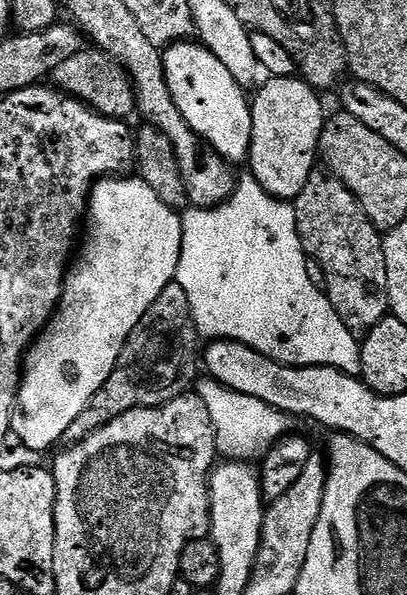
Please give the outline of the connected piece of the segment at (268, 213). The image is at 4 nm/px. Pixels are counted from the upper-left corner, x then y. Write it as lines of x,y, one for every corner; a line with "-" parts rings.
243,173
242,178
237,179
233,194
227,202
221,202
219,206
213,208
190,208
182,214
182,251
178,261
178,273
176,281
180,288
184,288
188,296
190,311
194,317
194,324
198,327
198,333
203,339
217,340
220,338
231,338
234,342
248,344
256,352
268,356
277,362
283,362
289,366
327,366
343,370
346,374
355,376
362,372
362,352
359,339
353,330
349,330
340,320
336,308
332,308
329,298
321,290
317,290
315,285
308,280
308,273
305,262
308,257
302,248
302,241
296,228
296,212
289,201
274,198
262,185
256,181
253,174

